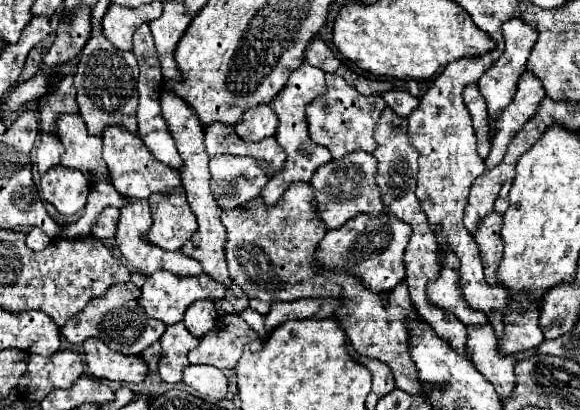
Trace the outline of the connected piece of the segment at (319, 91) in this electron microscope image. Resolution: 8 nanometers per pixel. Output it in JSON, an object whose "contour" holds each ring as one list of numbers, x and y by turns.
{"contour":[[302,63,298,69,294,69,294,73,290,73,290,79,288,79,286,87,272,101,272,107,274,107,278,119,280,119,280,125,276,129,276,141,280,143,280,147,286,153,286,165,276,177,272,177,266,183,266,187,260,193,268,205,276,203,292,181,310,181,320,165,332,161,330,151,326,147,322,147,322,145,316,145,308,137,308,121,306,121,306,105,310,101,314,101,316,97,326,93,326,79,324,77,326,75,322,73,322,69,316,69,316,67,308,65,308,63]]}

